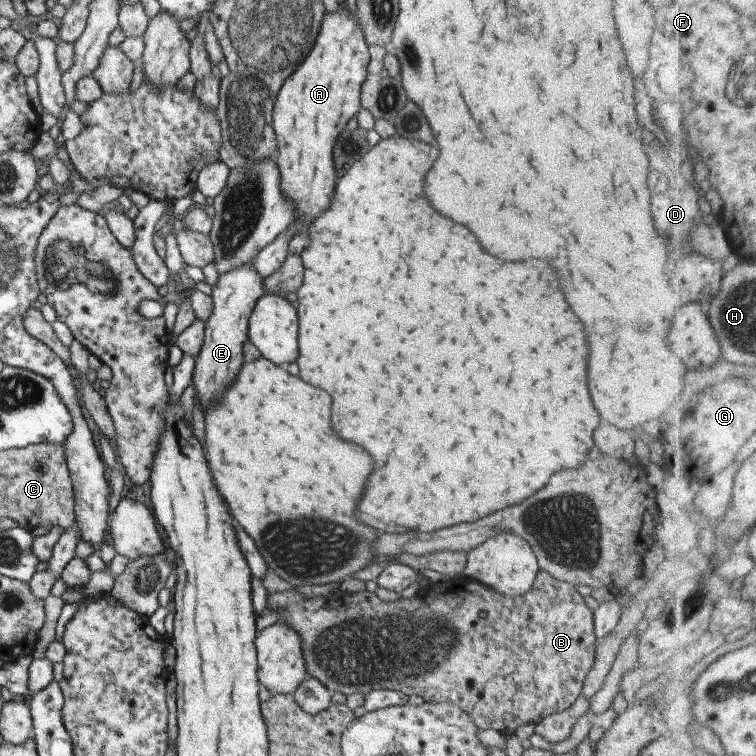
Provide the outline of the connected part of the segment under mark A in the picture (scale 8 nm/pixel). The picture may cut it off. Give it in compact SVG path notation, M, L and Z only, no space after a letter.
M344 2L334 13L325 13L318 28L314 46L302 63L285 79L272 104L272 129L276 136L275 166L279 173L279 188L285 197L293 203L294 218L298 219L300 229L288 240L288 254L300 255L307 245L309 224L329 206L333 198L335 171L333 164L333 145L343 132L349 118L361 110L360 86L368 75L368 46L363 40L356 16L349 16Z

